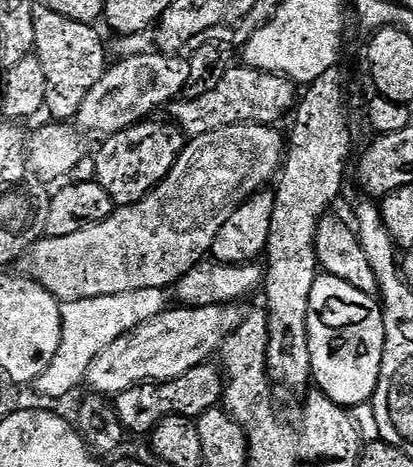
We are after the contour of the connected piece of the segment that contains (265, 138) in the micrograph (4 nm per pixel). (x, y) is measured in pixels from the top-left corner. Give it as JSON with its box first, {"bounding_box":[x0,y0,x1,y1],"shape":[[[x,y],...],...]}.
{"bounding_box":[21,123,285,303],"shape":[[[238,123],[232,127],[222,127],[219,131],[210,131],[204,135],[196,135],[184,146],[183,152],[179,154],[179,160],[173,165],[173,169],[165,177],[165,181],[161,181],[151,190],[140,203],[134,203],[128,207],[120,207],[105,221],[89,225],[85,229],[81,229],[77,233],[73,233],[69,237],[53,237],[42,238],[38,243],[33,244],[31,250],[27,252],[22,260],[21,267],[27,278],[39,283],[48,290],[49,293],[63,303],[72,303],[78,299],[88,299],[89,297],[101,297],[102,295],[116,295],[117,293],[129,293],[137,289],[164,289],[170,288],[179,282],[185,273],[189,273],[189,269],[193,269],[199,263],[204,262],[205,256],[210,252],[213,245],[213,237],[217,237],[217,233],[221,229],[221,225],[225,225],[225,221],[229,221],[229,217],[233,217],[233,213],[240,205],[253,195],[259,194],[268,186],[267,182],[274,180],[280,174],[281,164],[285,159],[285,135],[283,135],[274,126],[266,123]]]}

